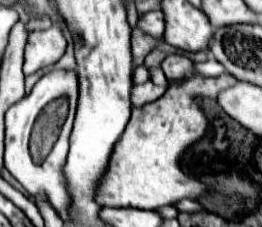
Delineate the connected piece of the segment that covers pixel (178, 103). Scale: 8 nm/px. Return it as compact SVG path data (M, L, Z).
M180 54L164 58L162 70L170 86L162 98L140 108L132 108L132 118L112 152L112 162L98 188L96 200L102 206L156 210L162 206L174 206L184 198L198 200L208 192L200 180L184 174L182 170L186 150L212 130L212 122L196 98L216 100L220 90L236 84L236 78L228 72L218 78L202 76L194 70L194 62L190 58Z

